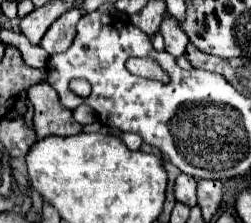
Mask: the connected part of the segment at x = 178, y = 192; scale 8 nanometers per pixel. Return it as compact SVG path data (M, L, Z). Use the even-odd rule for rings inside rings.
M178 175L174 181L174 197L176 201L194 207L196 205L196 185L198 181L190 175Z

